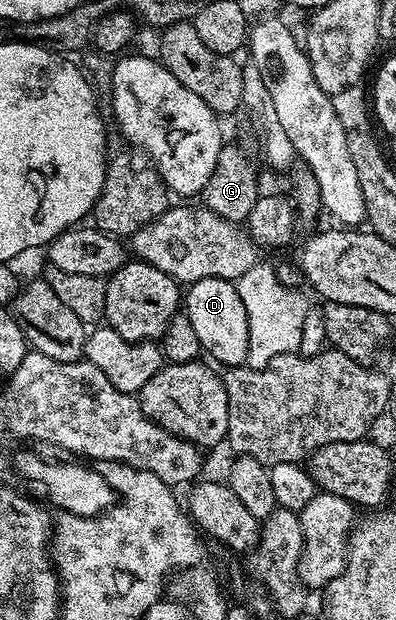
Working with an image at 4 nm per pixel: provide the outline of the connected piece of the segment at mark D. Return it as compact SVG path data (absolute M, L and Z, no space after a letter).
M205 277L189 285L184 296L184 308L192 320L203 351L222 366L240 366L246 362L248 344L248 318L240 300L237 285L227 278Z

